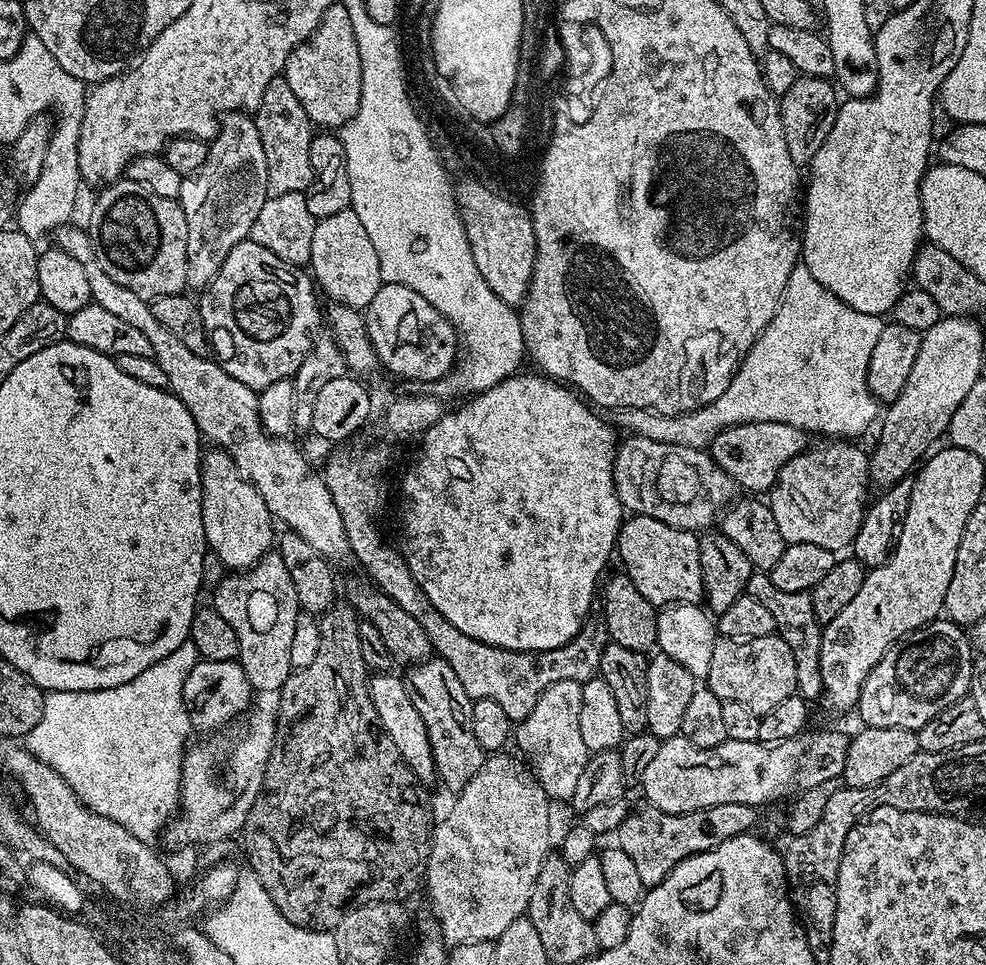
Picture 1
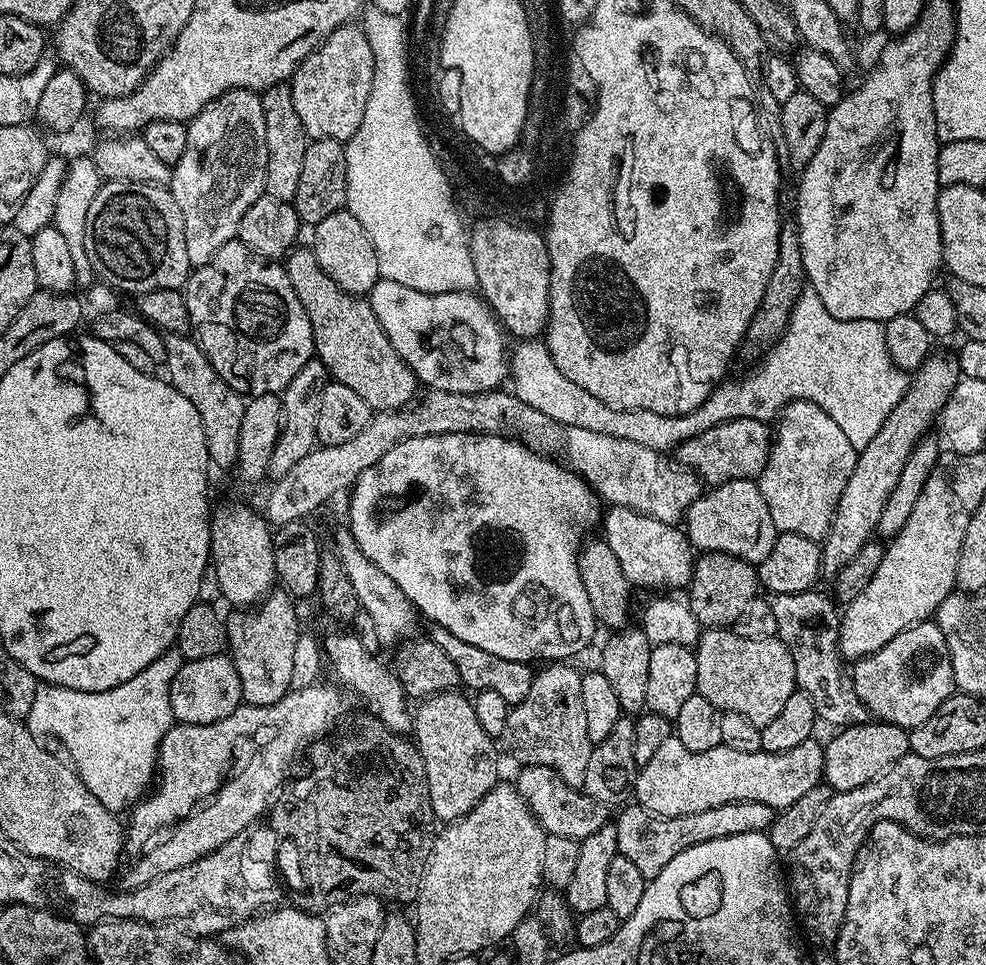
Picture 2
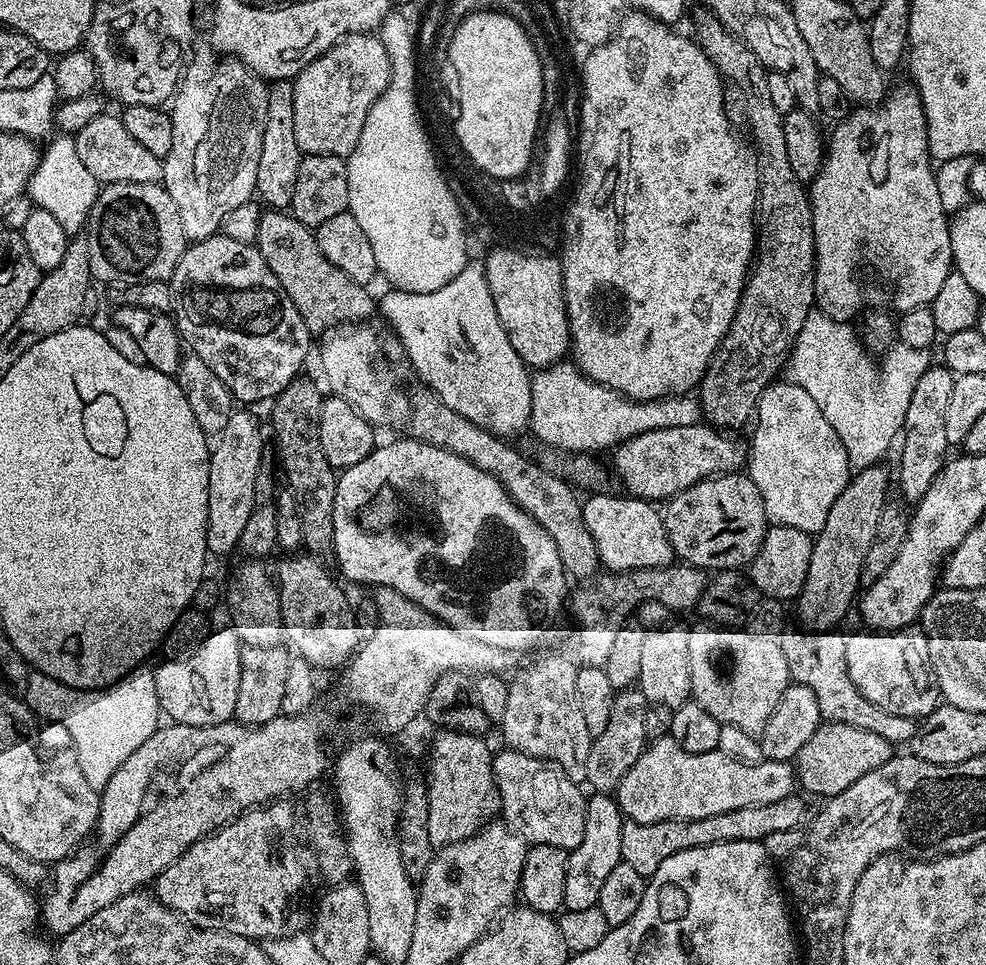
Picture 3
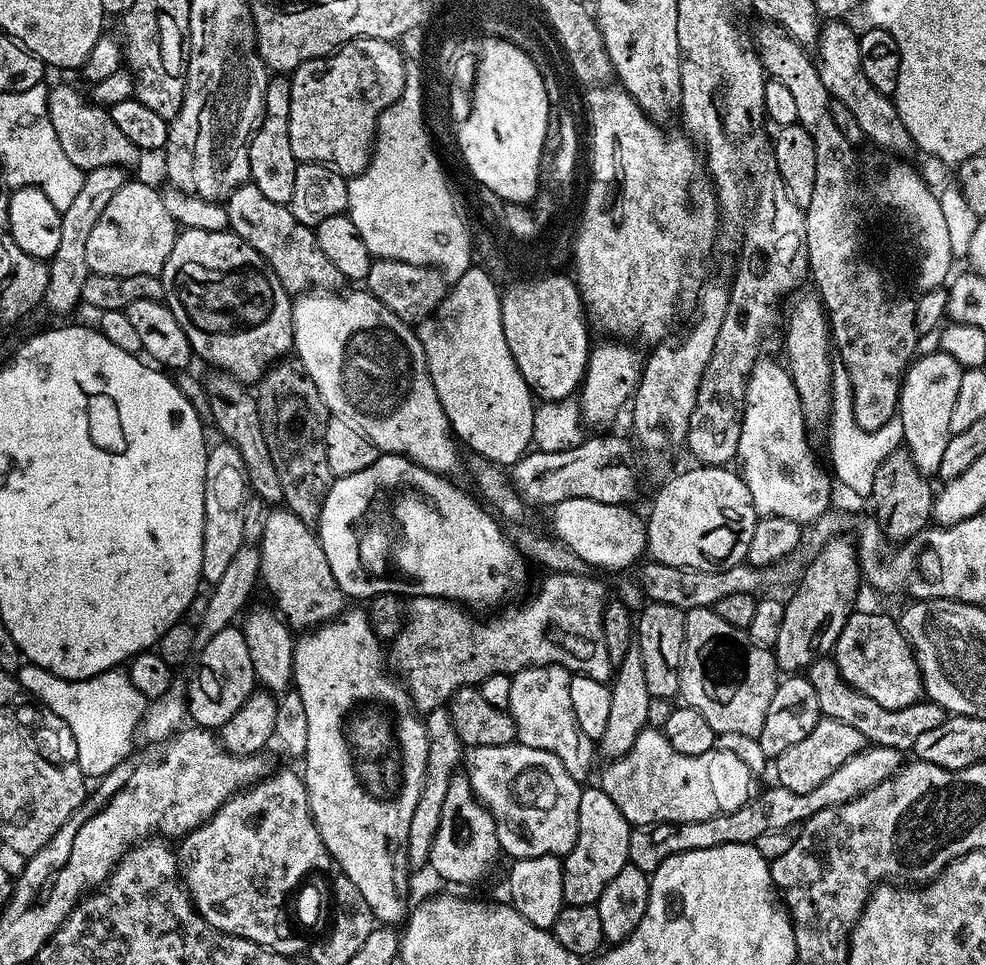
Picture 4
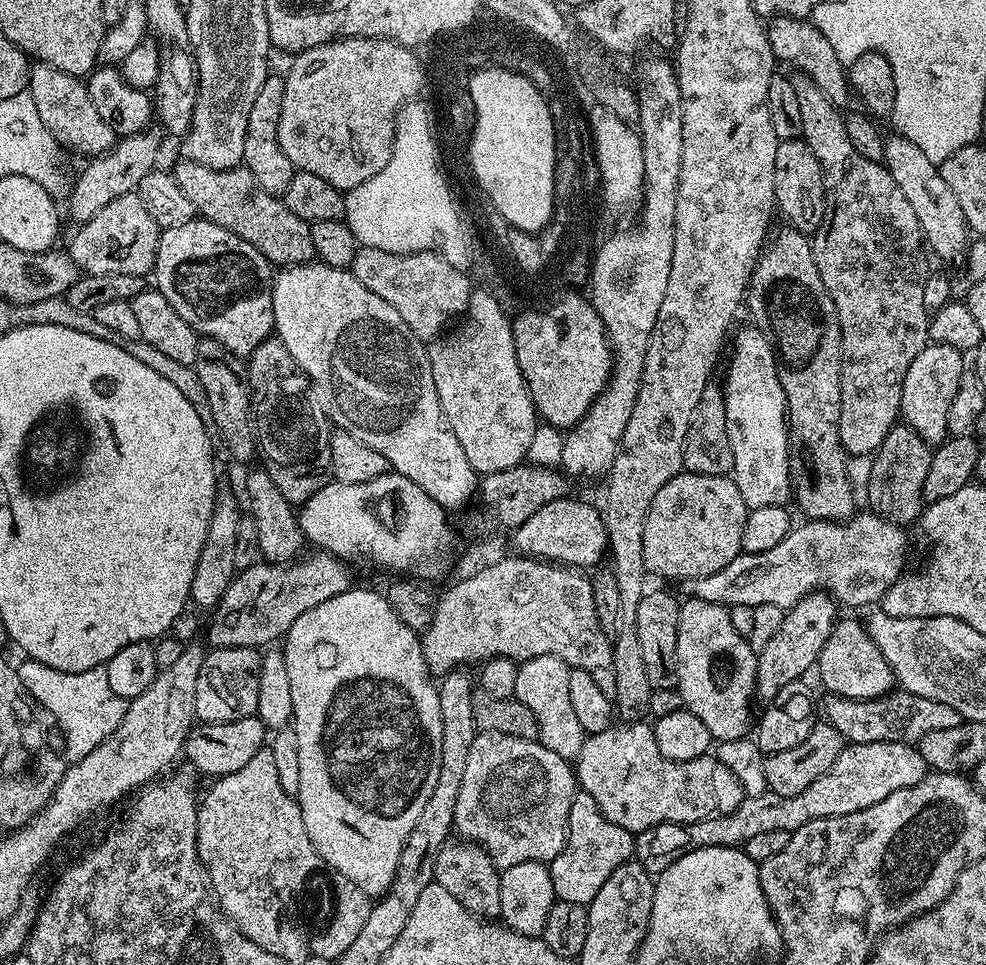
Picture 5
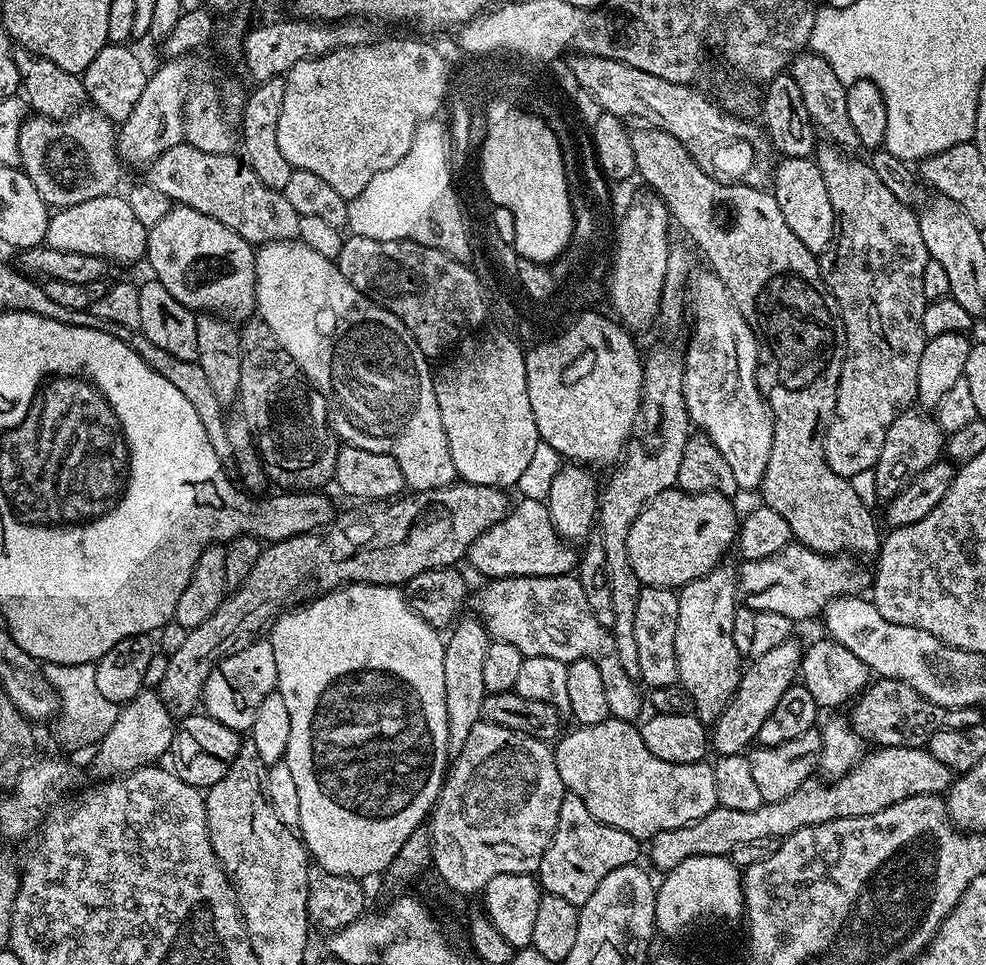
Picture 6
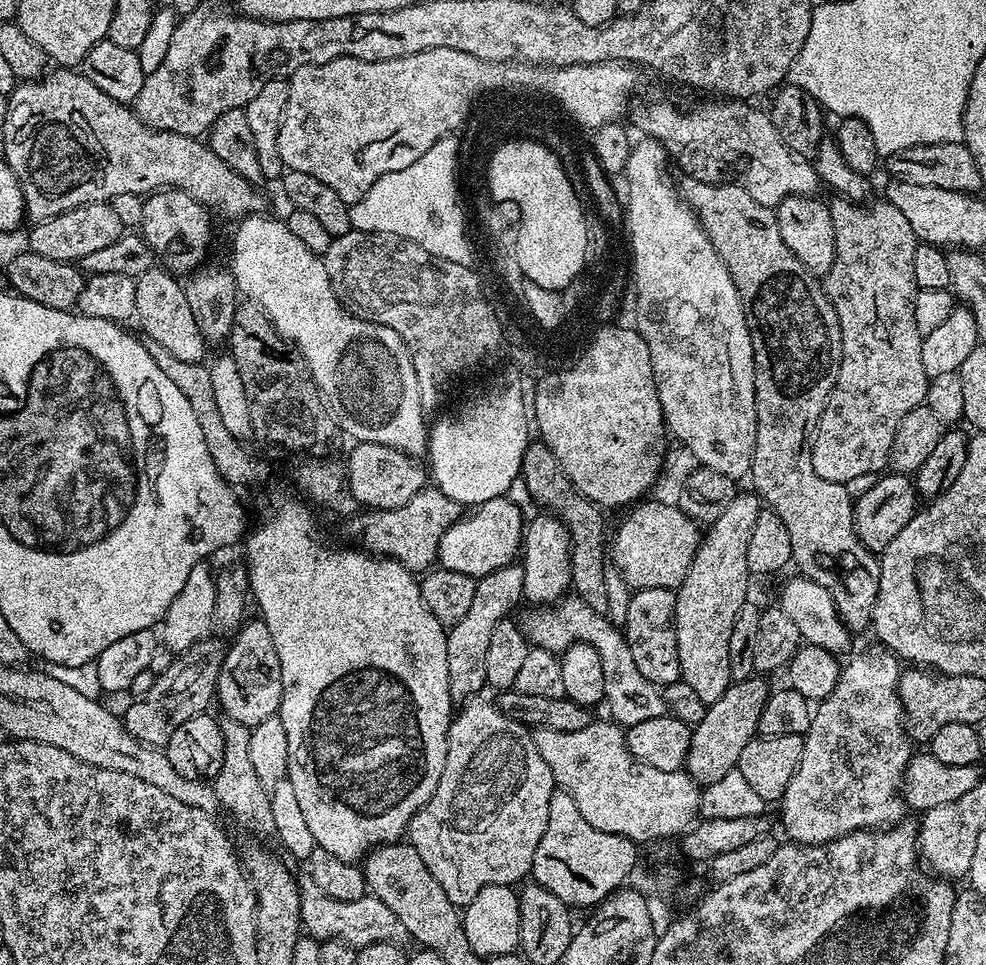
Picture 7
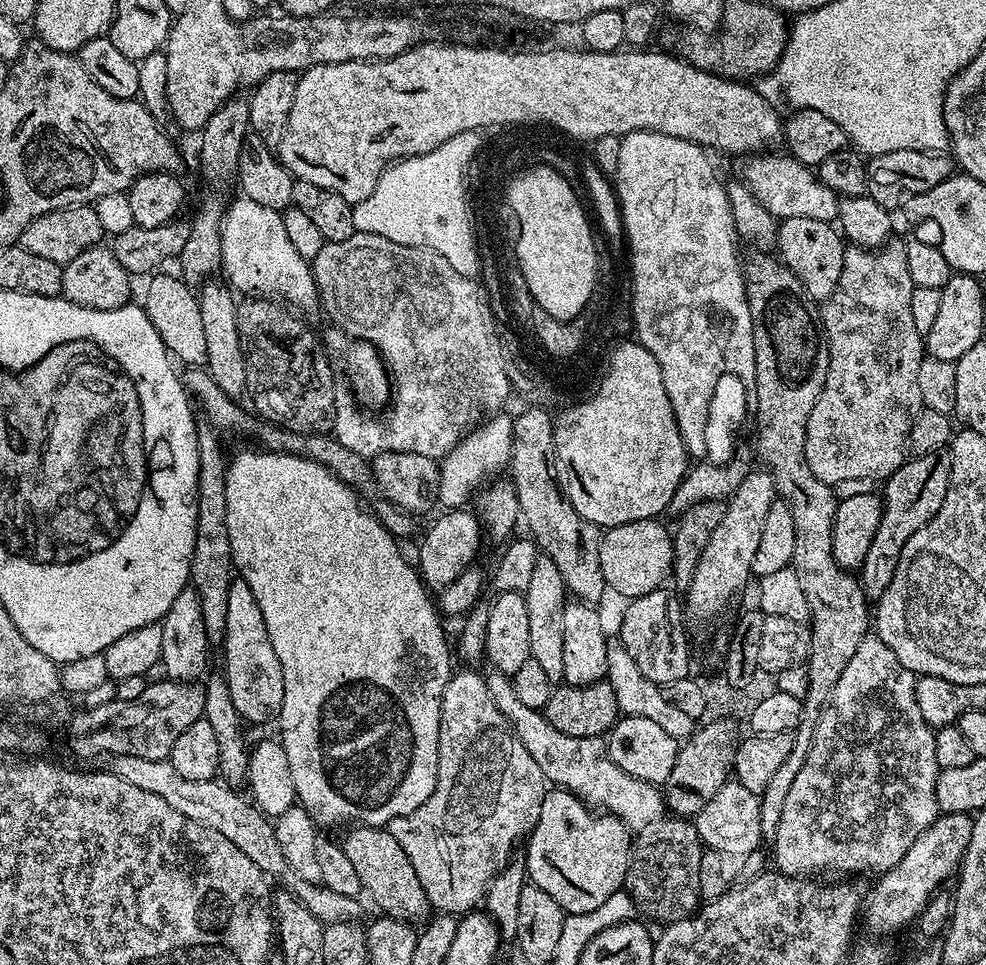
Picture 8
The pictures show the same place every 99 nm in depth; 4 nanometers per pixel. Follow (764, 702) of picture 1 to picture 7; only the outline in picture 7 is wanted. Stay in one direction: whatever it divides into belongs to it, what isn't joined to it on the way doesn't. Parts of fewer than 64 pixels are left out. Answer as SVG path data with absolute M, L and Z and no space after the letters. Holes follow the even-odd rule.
M737 491L734 502L707 525L694 562L686 578L675 589L676 637L678 638L678 662L680 679L691 686L704 704L718 702L733 683L730 674L730 630L734 630L734 618L749 599L746 553L754 522L762 510L762 501L755 491Z

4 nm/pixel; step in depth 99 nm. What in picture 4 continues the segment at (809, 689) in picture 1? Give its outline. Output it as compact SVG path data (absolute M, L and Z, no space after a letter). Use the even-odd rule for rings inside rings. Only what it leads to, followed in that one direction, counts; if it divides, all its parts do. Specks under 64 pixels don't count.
M832 658L815 660L806 670L806 675L810 686L814 686L815 692L818 693L821 713L829 720L846 722L846 726L854 726L854 730L858 730L858 734L862 734L869 745L877 748L893 748L901 754L907 753L914 746L914 742L918 742L921 734L926 734L933 726L942 726L946 715L942 706L927 698L902 710L878 706L874 698L866 698L866 694L854 690L854 686L844 681L835 659Z

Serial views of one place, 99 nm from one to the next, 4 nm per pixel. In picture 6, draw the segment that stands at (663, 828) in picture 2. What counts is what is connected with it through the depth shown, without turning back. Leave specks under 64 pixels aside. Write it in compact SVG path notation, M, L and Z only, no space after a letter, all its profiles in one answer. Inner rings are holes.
M877 747L872 751L864 755L844 776L837 776L831 782L820 778L802 782L802 786L798 786L794 794L782 798L782 802L763 804L758 806L758 810L730 810L717 806L710 810L710 814L706 814L706 818L698 818L686 826L654 834L646 848L646 856L652 859L651 867L661 868L661 873L667 874L674 870L674 866L678 866L678 862L686 862L686 858L731 857L737 846L755 842L757 838L783 838L806 826L825 824L840 816L878 814L878 810L886 810L886 806L894 806L894 802L922 794L938 796L947 793L952 786L954 773L942 766L942 762L938 762L938 758L934 758L927 747Z

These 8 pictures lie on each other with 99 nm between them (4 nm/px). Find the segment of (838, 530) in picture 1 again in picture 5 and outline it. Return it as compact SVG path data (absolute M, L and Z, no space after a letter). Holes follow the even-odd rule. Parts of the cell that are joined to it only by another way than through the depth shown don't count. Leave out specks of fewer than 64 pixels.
M747 326L736 336L732 357L728 360L728 381L723 381L724 401L726 402L726 426L730 446L734 450L732 472L742 498L751 510L758 506L787 505L793 499L792 462L788 446L788 426L786 423L786 398L782 382L776 369L776 354L772 343L755 326Z

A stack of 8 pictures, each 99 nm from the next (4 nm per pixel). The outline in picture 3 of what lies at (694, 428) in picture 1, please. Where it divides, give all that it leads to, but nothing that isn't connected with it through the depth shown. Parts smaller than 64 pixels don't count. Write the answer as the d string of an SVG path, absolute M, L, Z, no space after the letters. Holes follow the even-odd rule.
M813 310L792 345L786 361L786 376L788 372L787 379L802 386L802 390L818 402L822 414L826 414L826 422L834 426L834 434L838 434L842 446L846 446L849 465L859 470L881 463L888 447L897 443L914 386L918 386L918 378L933 367L934 360L929 349L896 342L881 358L879 372L852 326ZM563 360L548 368L539 369L532 376L530 430L544 443L562 448L566 450L565 452L600 454L596 452L602 451L603 448L615 449L617 444L640 434L646 434L650 430L662 430L670 426L690 426L701 423L701 420L700 401L695 395L666 396L662 400L629 400L621 392L595 384L570 360Z

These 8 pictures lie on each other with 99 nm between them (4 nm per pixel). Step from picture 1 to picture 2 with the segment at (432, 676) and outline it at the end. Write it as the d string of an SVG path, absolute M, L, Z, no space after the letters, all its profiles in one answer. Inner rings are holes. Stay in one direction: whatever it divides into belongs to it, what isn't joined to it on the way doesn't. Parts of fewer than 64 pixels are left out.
M460 690L439 692L433 696L425 696L414 708L414 743L420 752L420 757L426 770L426 782L430 786L430 802L432 813L437 821L451 822L460 820L501 779L500 760L496 757L497 741L482 730L478 717L474 715L474 706L471 699Z

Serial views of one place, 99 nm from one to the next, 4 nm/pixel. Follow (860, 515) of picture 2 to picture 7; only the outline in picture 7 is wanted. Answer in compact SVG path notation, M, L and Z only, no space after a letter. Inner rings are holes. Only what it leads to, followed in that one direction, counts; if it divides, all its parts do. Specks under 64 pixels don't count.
M760 678L738 680L729 684L726 694L722 694L718 702L708 705L702 722L692 728L692 745L688 751L686 771L701 785L718 782L718 778L733 771L746 742L757 735L758 718L762 714L762 706L766 706L770 688L756 679Z

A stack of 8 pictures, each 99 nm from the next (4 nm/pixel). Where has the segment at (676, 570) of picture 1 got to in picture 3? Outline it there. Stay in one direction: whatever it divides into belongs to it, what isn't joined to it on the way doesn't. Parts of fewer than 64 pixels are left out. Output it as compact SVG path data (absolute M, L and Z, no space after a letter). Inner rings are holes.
M592 494L589 500L583 501L582 507L584 509L584 521L586 522L586 529L593 535L594 545L597 547L597 552L600 555L600 563L608 572L633 572L634 570L642 570L643 568L661 568L667 564L673 563L674 553L670 546L670 538L666 534L666 526L664 525L664 517L658 511L655 503L647 500L639 500L636 496L627 494L619 494L620 496L600 496L604 494Z

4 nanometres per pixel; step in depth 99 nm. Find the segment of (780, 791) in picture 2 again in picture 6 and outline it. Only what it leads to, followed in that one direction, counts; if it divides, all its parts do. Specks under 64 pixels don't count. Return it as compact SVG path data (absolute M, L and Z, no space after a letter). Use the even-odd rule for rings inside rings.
M610 718L594 726L581 724L573 727L573 732L565 731L555 741L554 751L558 774L567 791L578 794L582 803L598 822L614 826L614 830L626 830L634 839L641 842L651 841L654 834L678 826L686 826L698 818L706 818L710 810L718 805L718 786L714 782L714 767L711 763L675 764L662 762L655 754L650 754L646 742L642 742L639 727L631 720Z

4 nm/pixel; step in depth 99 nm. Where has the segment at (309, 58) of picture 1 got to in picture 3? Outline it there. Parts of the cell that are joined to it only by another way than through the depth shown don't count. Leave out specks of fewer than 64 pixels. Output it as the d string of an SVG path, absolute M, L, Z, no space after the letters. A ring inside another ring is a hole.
M367 32L345 36L317 60L310 62L310 66L303 68L294 77L294 139L301 153L306 156L330 154L347 158L354 146L358 146L358 134L362 134L362 126L366 126L366 114L370 114L370 106L374 106L382 90L386 90L391 73L390 54L386 54L386 46L382 46L379 35Z

